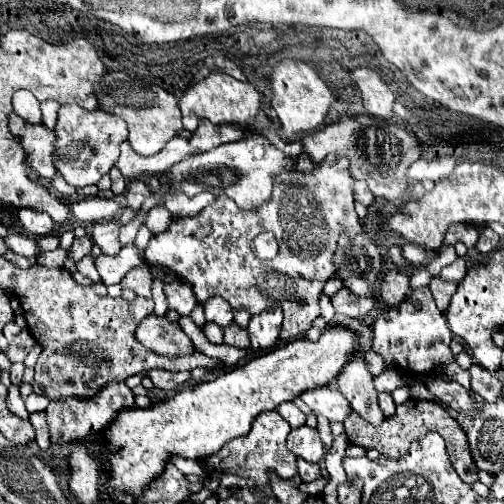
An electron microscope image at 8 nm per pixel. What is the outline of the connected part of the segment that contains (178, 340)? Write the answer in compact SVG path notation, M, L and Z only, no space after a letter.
M146 316L136 328L136 338L142 346L166 358L182 358L194 352L194 344L180 324L170 322L166 316Z

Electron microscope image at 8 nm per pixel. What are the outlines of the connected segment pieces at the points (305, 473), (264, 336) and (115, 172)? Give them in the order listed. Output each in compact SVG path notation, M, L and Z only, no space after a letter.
M298 458L298 476L302 478L304 484L310 484L314 480L320 480L322 474L320 474L320 464L310 464L302 458Z
M282 308L264 310L250 318L250 342L254 350L270 350L278 344L282 328Z
M118 168L110 170L110 178L112 178L112 192L114 196L122 196L126 190L126 178L120 174Z

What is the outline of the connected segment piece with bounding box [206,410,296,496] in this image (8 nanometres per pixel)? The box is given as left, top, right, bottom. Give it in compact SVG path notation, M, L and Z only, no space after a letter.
M276 410L260 414L254 420L250 434L236 438L234 442L228 442L218 454L212 454L210 458L206 458L206 472L212 478L218 478L220 484L226 488L254 488L254 486L258 486L268 496L272 496L272 490L268 484L268 470L274 470L282 478L296 476L296 456L286 448L288 432L290 432L288 422Z

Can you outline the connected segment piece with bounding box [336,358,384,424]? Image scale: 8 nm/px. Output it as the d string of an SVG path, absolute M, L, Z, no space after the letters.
M354 358L348 362L336 378L336 388L350 402L352 412L360 414L370 424L380 424L384 420L378 408L378 392L374 388L374 380L366 368L362 358Z

